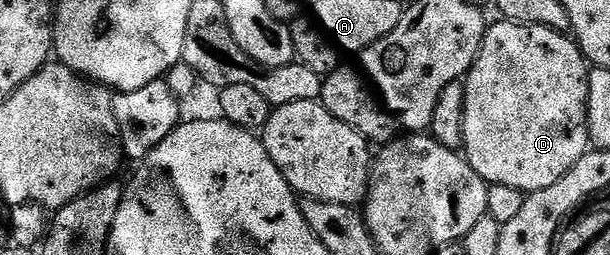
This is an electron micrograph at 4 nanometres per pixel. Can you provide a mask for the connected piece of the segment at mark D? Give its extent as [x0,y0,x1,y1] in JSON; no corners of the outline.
[463,19,589,195]

